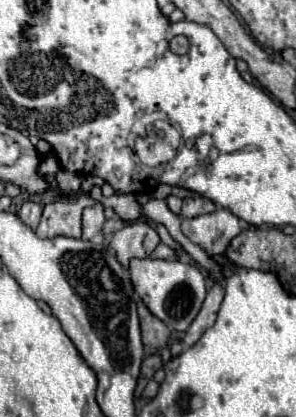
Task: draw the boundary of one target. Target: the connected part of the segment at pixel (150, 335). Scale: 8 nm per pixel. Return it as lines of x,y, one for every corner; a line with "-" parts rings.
138,301
138,315
140,315
140,331
142,331
144,351
146,351
146,355
154,355
168,343
170,331
158,317
154,317
148,311
148,307
142,301

